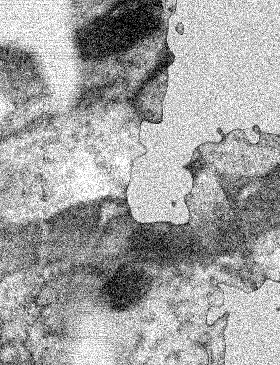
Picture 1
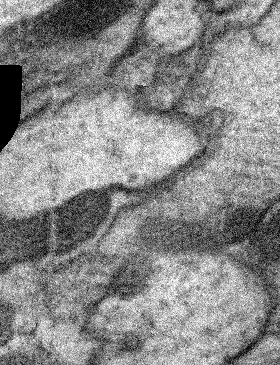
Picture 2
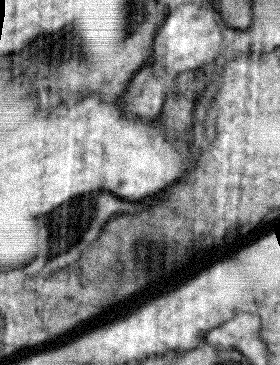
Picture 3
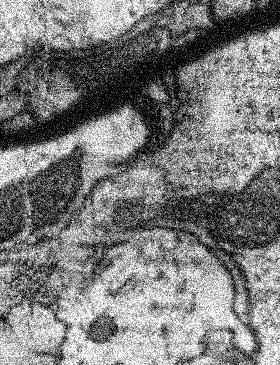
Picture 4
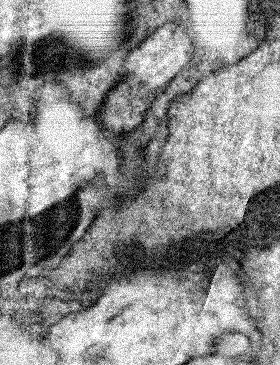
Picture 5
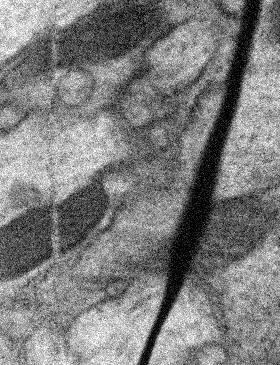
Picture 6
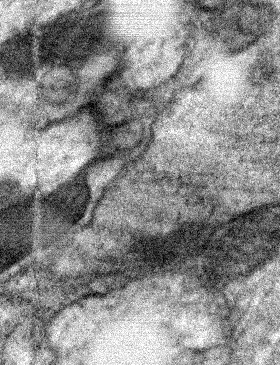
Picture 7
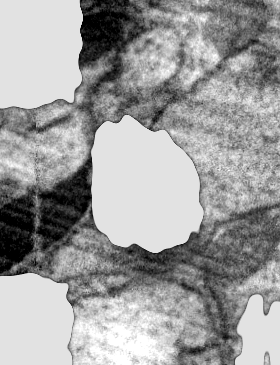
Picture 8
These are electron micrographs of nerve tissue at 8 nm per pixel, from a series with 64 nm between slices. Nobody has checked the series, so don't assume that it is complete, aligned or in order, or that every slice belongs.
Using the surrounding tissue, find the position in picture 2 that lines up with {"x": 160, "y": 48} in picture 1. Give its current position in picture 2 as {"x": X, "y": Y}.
{"x": 137, "y": 26}

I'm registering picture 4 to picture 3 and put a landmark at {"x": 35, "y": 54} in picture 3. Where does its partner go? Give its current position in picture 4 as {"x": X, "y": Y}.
{"x": 40, "y": 65}

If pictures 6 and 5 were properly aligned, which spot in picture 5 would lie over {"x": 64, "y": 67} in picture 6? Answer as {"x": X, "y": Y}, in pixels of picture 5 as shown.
{"x": 38, "y": 78}

